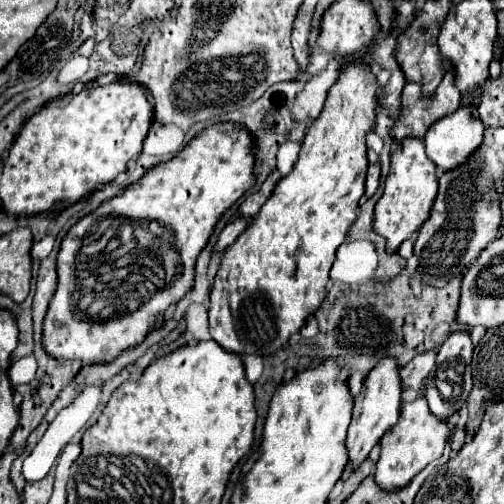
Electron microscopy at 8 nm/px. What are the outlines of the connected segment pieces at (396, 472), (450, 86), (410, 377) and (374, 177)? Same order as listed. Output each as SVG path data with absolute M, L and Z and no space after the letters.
M422 389L420 395L402 405L400 411L400 419L398 423L388 431L388 435L384 435L380 439L380 459L376 463L376 483L380 483L380 487L384 489L400 489L406 483L410 483L410 479L420 473L430 461L438 459L444 451L444 443L448 437L450 429L448 429L448 421L436 417L426 401L426 391Z
M448 69L440 87L430 97L422 97L422 87L418 83L406 83L402 91L402 119L392 127L392 137L396 141L404 137L424 137L434 121L454 113L458 107L460 91L454 83L452 69Z
M430 349L426 353L416 355L416 359L412 359L406 367L402 367L402 387L412 387L416 391L422 389L422 379L426 379L430 375L430 371L436 365L436 349Z
M368 149L368 177L366 177L366 197L372 197L380 183L380 159L378 155Z

